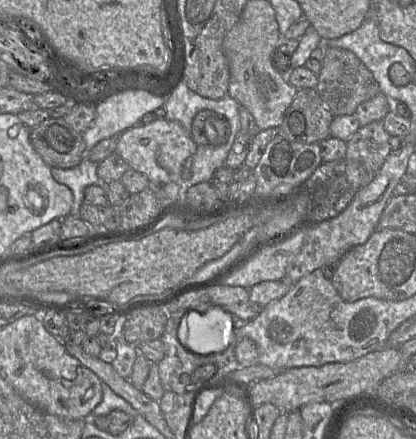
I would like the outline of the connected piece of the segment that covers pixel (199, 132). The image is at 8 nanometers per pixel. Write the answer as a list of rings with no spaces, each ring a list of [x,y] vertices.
[[[202,110],[196,114],[191,127],[191,136],[198,145],[223,146],[230,135],[230,125],[220,114]]]

